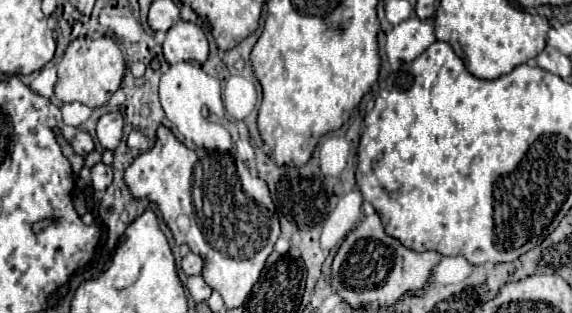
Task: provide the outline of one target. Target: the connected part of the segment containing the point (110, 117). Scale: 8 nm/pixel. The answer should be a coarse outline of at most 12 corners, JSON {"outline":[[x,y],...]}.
{"outline":[[120,111],[102,115],[96,125],[100,145],[114,151],[122,139]]}

